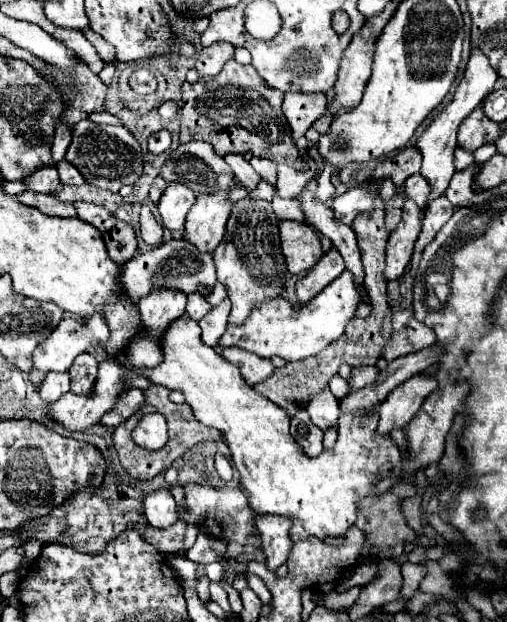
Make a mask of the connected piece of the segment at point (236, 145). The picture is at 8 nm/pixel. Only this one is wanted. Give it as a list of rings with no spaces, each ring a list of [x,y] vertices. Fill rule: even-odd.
[[[230,60],[216,78],[200,78],[194,84],[182,84],[180,144],[188,140],[204,140],[214,146],[218,156],[252,152],[274,164],[288,164],[296,170],[304,170],[308,164],[302,160],[292,140],[292,130],[282,114],[282,98],[284,92],[274,90],[260,80],[252,66]]]

